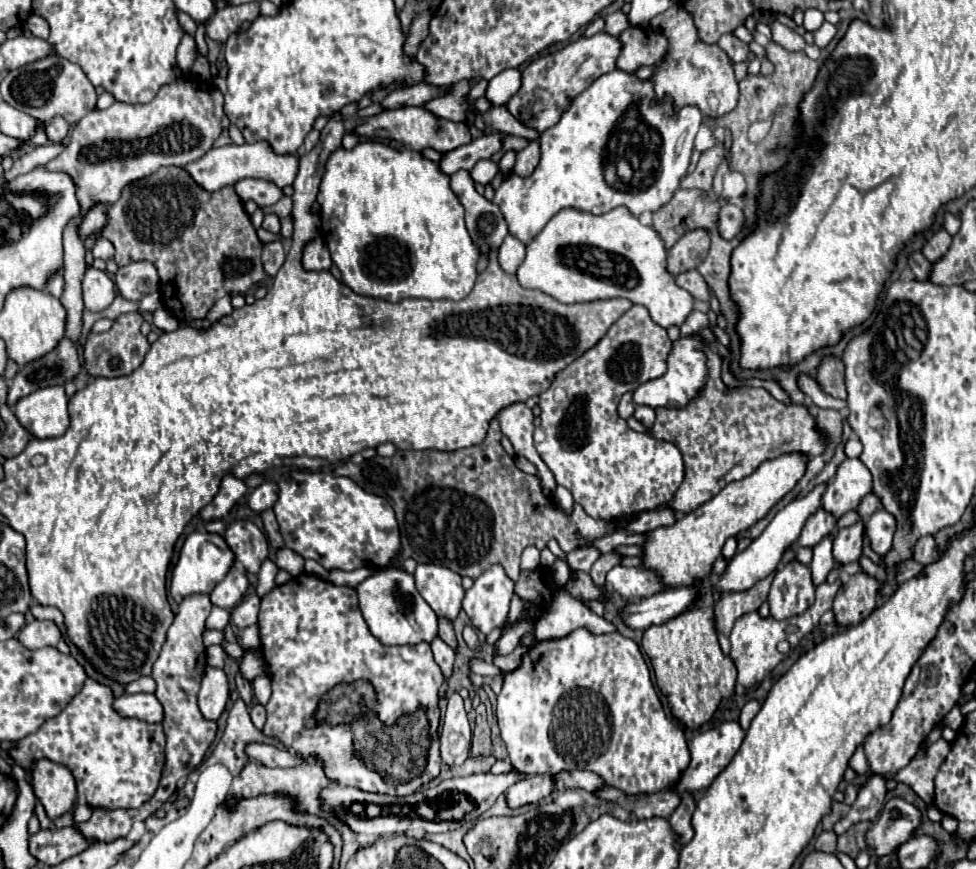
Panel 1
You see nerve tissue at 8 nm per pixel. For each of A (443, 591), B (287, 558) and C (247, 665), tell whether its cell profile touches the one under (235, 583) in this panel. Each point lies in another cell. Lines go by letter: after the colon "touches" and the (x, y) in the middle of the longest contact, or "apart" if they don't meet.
A: apart
B: apart
C: apart

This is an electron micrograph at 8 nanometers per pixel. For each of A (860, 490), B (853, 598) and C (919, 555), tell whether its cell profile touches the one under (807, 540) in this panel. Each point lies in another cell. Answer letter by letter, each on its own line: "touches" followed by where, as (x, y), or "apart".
A: touches (829, 513)
B: apart
C: apart

